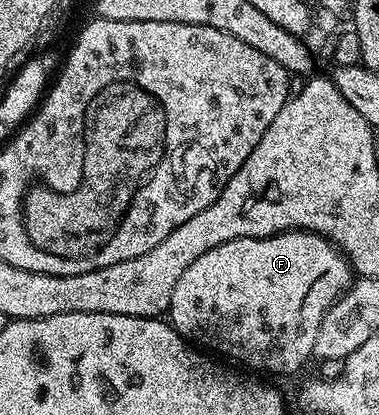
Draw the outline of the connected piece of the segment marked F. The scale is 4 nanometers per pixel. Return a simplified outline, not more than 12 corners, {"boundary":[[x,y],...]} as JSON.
{"boundary":[[311,230],[227,240],[167,321],[250,371],[293,374],[355,274]]}

